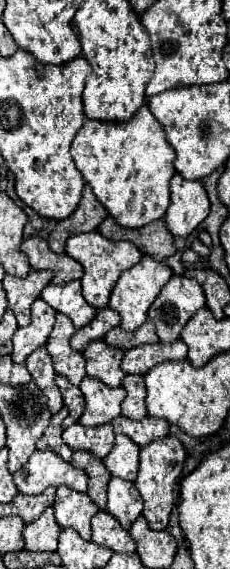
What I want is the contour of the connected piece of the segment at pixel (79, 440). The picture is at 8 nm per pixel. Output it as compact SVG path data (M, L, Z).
M75 423L67 431L63 431L63 441L75 451L83 449L103 459L115 445L115 433L109 423L99 427L89 427L89 429L83 429L83 425Z

